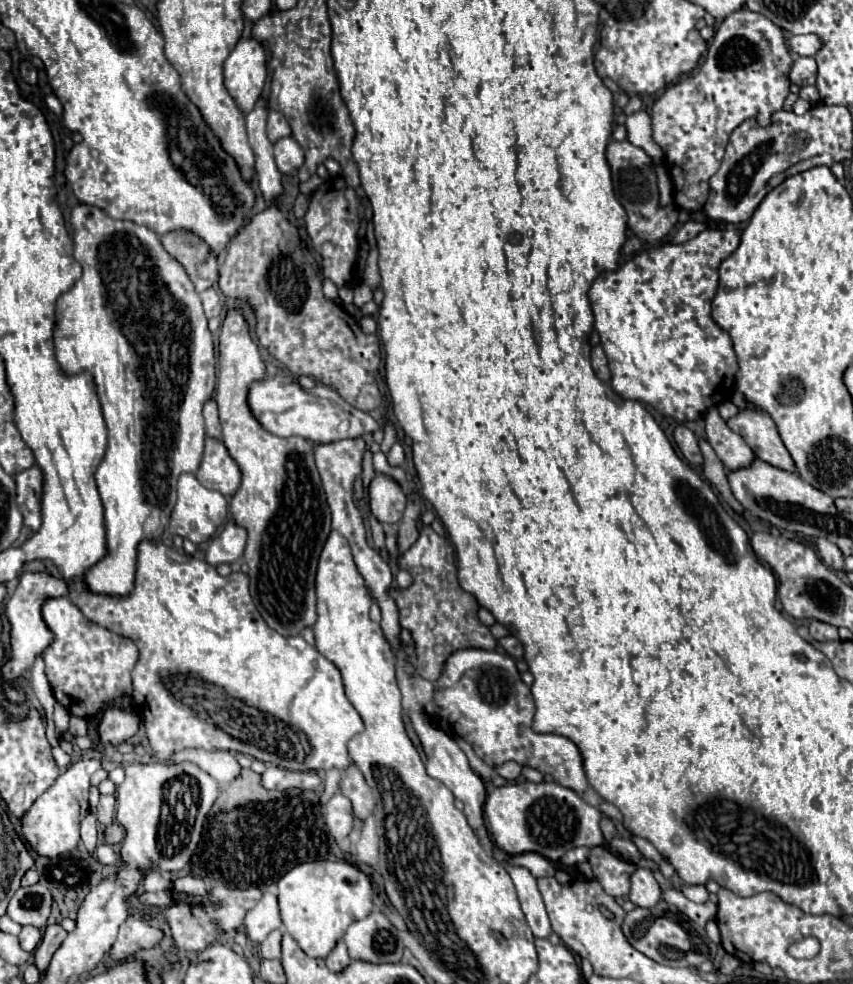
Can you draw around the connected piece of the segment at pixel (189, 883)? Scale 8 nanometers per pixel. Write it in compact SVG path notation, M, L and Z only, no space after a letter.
M185 876L180 877L173 881L174 890L177 892L185 892L191 896L206 897L207 891L205 890L205 885L202 879Z

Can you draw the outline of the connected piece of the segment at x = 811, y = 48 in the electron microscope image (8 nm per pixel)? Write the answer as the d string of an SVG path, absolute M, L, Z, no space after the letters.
M793 35L787 43L795 55L815 55L821 49L819 35Z

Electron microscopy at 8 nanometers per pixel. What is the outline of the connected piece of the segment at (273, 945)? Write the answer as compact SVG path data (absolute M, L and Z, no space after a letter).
M277 929L273 931L263 943L257 945L257 957L271 957L271 959L279 959L281 957L281 937L283 937L283 931Z

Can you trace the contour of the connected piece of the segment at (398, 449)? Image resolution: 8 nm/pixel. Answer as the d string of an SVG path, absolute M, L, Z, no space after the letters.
M395 443L391 447L391 451L387 453L387 459L389 459L389 465L391 467L399 467L405 461L405 449L403 449L403 445L401 443Z

